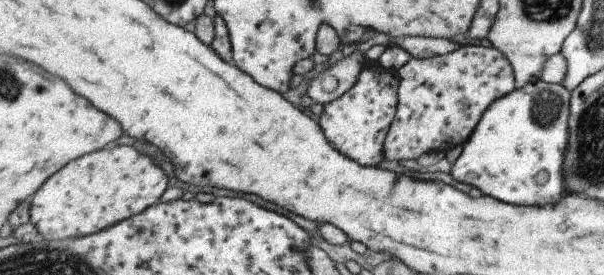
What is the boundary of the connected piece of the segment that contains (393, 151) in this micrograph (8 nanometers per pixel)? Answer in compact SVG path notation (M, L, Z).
M464 45L445 55L427 59L413 58L399 68L396 75L399 79L399 107L397 118L385 140L385 157L388 160L416 159L426 152L447 152L456 145L464 145L493 102L517 89L513 64L496 47Z

